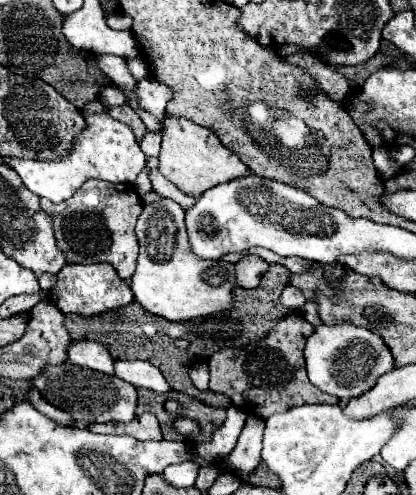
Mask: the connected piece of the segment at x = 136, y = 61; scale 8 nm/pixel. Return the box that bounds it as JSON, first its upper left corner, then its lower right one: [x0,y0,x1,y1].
[126,58,150,81]

